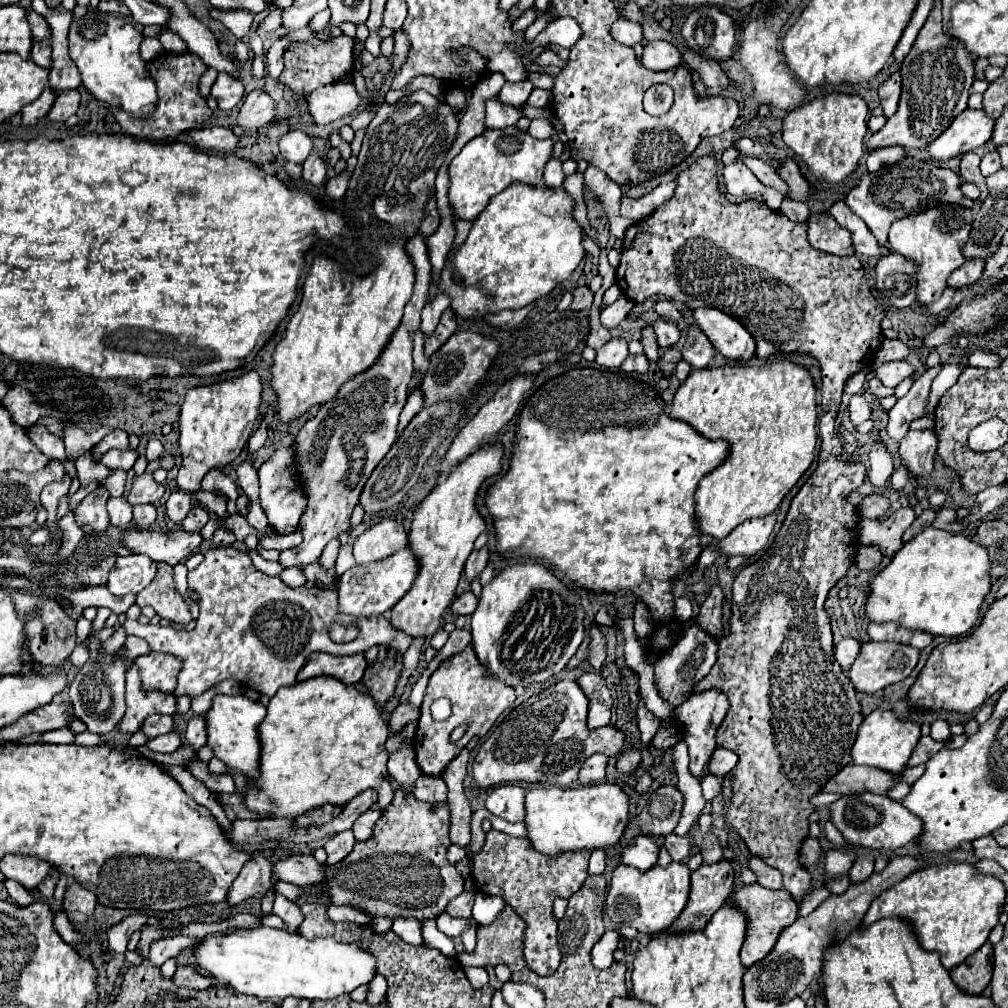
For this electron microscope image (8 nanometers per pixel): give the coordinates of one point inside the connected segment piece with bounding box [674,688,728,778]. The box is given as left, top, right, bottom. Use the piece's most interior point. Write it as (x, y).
(702, 713)

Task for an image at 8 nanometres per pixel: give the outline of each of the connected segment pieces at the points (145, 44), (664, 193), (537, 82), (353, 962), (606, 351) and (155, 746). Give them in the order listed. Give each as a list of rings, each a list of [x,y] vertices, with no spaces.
[[[144,38],[140,44],[140,58],[144,58],[146,62],[154,60],[156,56],[160,56],[164,52],[162,44],[158,42],[158,38]]]
[[[670,180],[670,182],[660,184],[656,190],[652,190],[644,198],[632,200],[632,198],[624,196],[622,198],[622,216],[630,218],[632,222],[640,220],[640,218],[646,218],[652,210],[656,210],[660,204],[664,204],[674,194],[674,190],[676,190],[676,180]]]
[[[528,73],[528,79],[533,83],[534,87],[547,89],[551,91],[554,85],[554,79],[546,73]]]
[[[266,926],[206,936],[194,952],[198,958],[196,964],[202,970],[210,972],[224,984],[230,984],[236,992],[258,998],[284,1000],[286,996],[294,996],[308,1000],[330,1000],[350,994],[358,986],[372,982],[376,976],[376,958],[360,944],[342,944],[334,938],[308,940],[298,932]]]
[[[612,338],[596,352],[596,364],[600,368],[616,372],[620,364],[626,360],[626,356],[628,356],[628,342],[622,338]]]
[[[170,732],[170,734],[164,734],[164,736],[158,736],[158,738],[152,738],[146,746],[154,752],[174,752],[178,746],[182,744],[180,740],[180,734],[176,732]]]

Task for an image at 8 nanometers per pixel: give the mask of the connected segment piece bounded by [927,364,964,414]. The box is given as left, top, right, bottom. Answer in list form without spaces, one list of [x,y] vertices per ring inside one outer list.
[[[948,364],[942,367],[938,376],[932,382],[928,398],[927,414],[934,412],[940,398],[946,390],[957,382],[962,370],[964,370],[964,367],[959,364]]]

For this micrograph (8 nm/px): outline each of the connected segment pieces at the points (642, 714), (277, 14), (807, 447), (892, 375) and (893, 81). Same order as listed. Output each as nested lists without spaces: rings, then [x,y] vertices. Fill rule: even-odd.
[[[644,700],[638,702],[638,708],[636,708],[636,720],[638,720],[638,727],[641,732],[640,742],[642,742],[642,748],[646,748],[652,740],[660,726],[660,720],[646,708]]]
[[[276,8],[276,10],[272,10],[262,22],[260,22],[260,26],[258,26],[258,34],[270,34],[270,32],[274,32],[274,30],[278,30],[282,26],[282,10],[280,8]]]
[[[772,360],[764,366],[726,364],[692,370],[674,394],[670,416],[690,424],[702,436],[720,436],[722,440],[730,442],[730,462],[724,464],[730,470],[726,468],[710,472],[706,478],[702,478],[696,490],[696,516],[700,520],[700,530],[718,540],[726,538],[746,518],[762,518],[772,514],[814,462],[814,450],[818,440],[816,386],[808,368],[802,364],[794,364],[788,360]]]
[[[904,360],[886,362],[886,364],[880,364],[880,366],[874,366],[872,370],[882,380],[882,384],[888,386],[888,388],[896,388],[902,380],[906,380],[908,376],[914,374],[914,366],[904,362]]]
[[[894,72],[884,84],[880,84],[878,94],[880,94],[880,104],[884,108],[884,116],[890,118],[896,112],[900,100],[900,74]]]

